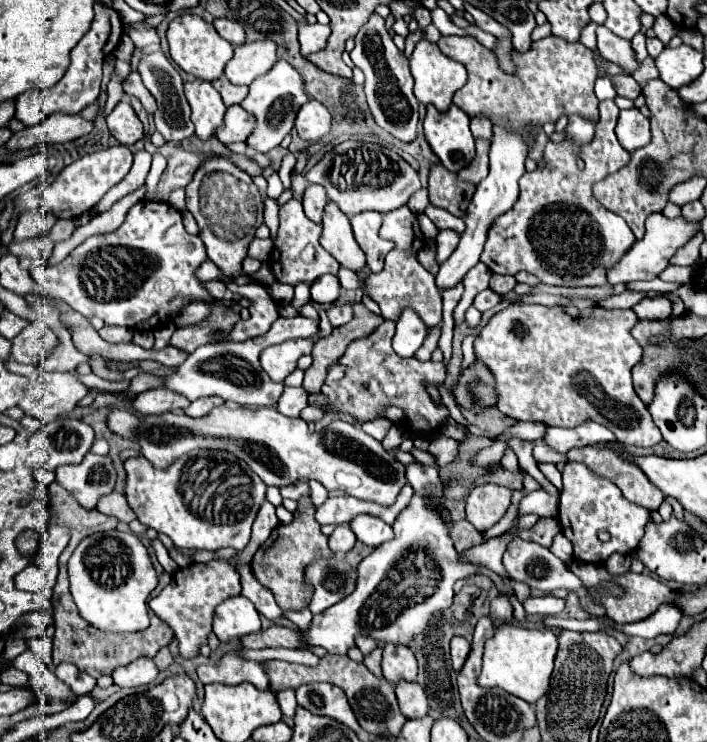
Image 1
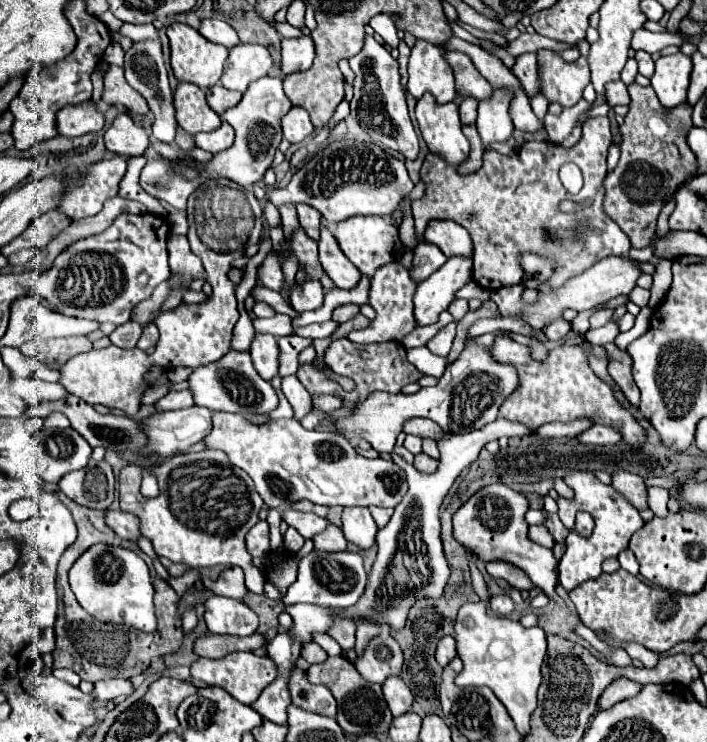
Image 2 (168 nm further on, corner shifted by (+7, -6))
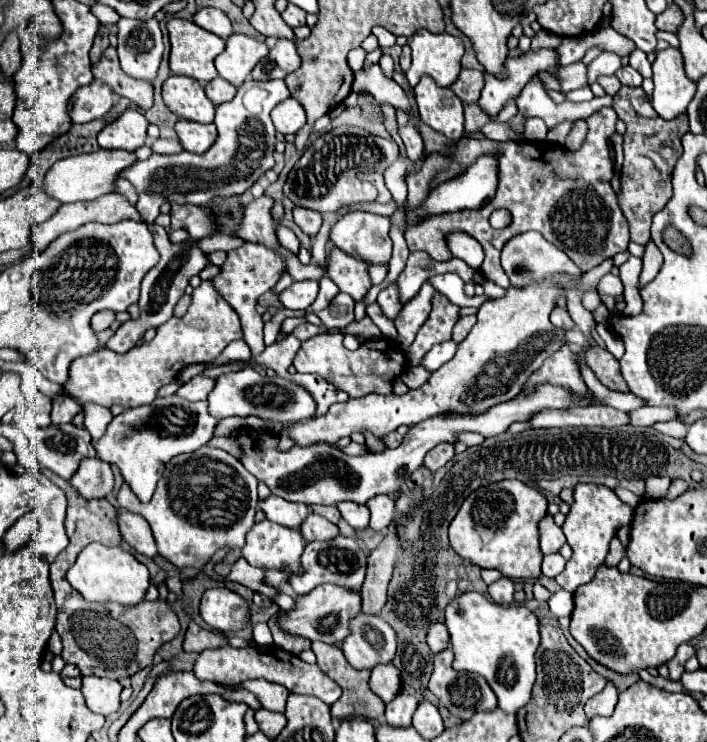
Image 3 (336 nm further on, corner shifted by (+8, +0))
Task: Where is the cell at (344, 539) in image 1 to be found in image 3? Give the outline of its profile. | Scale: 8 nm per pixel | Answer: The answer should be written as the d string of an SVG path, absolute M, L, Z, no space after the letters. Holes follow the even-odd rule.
M310 513L304 523L300 525L302 535L306 537L306 541L326 541L326 539L334 539L338 535L338 527L328 523L328 519Z

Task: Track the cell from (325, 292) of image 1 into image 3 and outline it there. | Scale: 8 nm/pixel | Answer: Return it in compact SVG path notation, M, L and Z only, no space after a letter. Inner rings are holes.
M294 281L280 293L280 303L286 309L308 309L318 295L318 281Z

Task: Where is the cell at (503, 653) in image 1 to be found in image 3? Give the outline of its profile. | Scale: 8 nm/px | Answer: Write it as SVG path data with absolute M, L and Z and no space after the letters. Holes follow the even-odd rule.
M470 591L446 605L446 627L454 651L452 667L456 671L472 671L482 675L498 697L498 707L516 713L532 697L536 679L534 653L540 645L538 619L524 605L498 605L484 595Z

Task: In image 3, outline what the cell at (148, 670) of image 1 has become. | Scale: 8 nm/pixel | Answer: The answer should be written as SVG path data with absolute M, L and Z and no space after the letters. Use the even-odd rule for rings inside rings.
M82 677L82 693L90 711L110 715L120 709L122 685L108 677Z

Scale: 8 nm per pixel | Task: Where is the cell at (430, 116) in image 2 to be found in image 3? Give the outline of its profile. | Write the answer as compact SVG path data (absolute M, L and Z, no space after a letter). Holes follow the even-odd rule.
M424 75L414 87L420 119L432 129L458 141L464 135L462 101L448 89L438 87L432 77Z

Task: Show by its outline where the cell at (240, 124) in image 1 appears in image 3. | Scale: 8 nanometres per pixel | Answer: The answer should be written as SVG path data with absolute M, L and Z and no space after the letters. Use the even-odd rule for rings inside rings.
M180 119L176 123L176 135L178 135L178 141L184 147L184 151L200 155L200 153L208 151L208 147L212 145L212 139L216 139L216 125L212 125L212 123L202 125L202 123Z

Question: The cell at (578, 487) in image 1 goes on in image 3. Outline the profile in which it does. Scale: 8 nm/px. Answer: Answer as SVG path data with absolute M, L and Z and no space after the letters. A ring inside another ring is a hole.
M580 483L574 487L574 503L570 507L570 513L564 523L564 535L568 539L568 545L572 547L572 559L566 563L566 569L556 577L556 583L574 593L580 585L586 585L592 581L596 569L604 563L608 555L610 539L616 535L616 531L622 525L630 525L632 519L632 507L622 503L612 489L604 485L594 483Z

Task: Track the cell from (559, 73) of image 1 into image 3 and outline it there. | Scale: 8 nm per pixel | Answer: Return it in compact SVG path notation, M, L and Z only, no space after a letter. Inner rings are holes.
M580 61L580 63L572 63L572 65L568 65L568 67L562 67L562 69L556 73L556 79L558 79L560 85L562 85L562 93L568 93L568 91L580 89L580 87L586 87L586 85L588 85L586 65Z

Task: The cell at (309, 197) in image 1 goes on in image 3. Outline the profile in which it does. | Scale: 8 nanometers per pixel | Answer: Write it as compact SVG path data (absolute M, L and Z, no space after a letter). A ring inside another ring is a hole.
M294 207L294 223L310 237L314 237L322 225L322 215L304 207Z

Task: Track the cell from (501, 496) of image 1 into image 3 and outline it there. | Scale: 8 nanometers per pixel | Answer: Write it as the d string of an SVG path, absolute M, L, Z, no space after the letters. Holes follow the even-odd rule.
M504 479L476 489L462 503L456 519L450 523L450 545L464 559L482 569L496 569L510 579L540 577L542 551L538 523L548 513L546 493L518 479Z

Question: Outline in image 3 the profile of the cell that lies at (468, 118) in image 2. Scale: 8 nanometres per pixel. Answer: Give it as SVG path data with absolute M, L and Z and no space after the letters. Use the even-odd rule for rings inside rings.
M462 69L460 75L458 75L458 79L450 85L450 89L464 103L478 101L482 87L484 87L484 71L478 71L478 69Z

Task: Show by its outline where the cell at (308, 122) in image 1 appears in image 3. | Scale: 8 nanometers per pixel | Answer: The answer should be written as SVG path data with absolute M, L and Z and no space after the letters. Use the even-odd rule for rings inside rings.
M288 99L284 103L280 103L274 111L272 111L272 121L276 125L276 131L280 131L282 135L296 135L298 129L306 123L306 113L302 109L302 105L296 99Z

